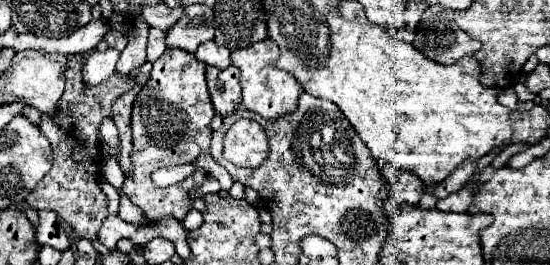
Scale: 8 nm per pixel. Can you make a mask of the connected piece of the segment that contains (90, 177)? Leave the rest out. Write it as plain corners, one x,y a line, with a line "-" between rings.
74,55
68,57
68,69
70,73
66,73
66,91
62,95
62,103
58,105
58,115
54,119
46,119
46,115
42,115
40,121
40,131
48,137
52,145
54,165
50,173
38,182
38,187
26,197
26,203
32,209
56,211
64,221
70,223
78,237
96,239
98,229
108,215
108,201
98,187
98,125
104,117
110,117
112,101
124,91
128,91
134,85
134,79
118,77
114,73
102,85
90,87
82,81
82,63

